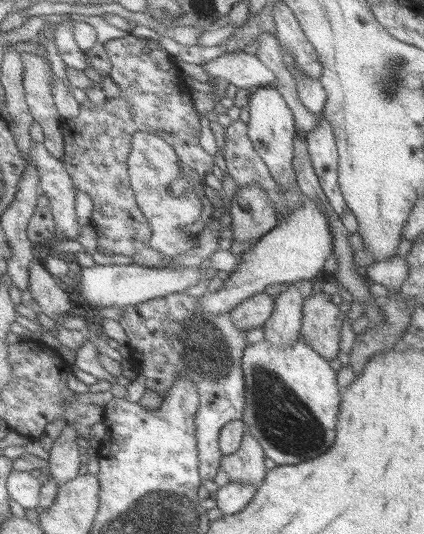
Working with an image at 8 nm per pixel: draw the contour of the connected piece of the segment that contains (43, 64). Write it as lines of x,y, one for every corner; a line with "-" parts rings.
22,53
20,60
22,61
23,68
22,84
25,89
25,103
27,104
30,116
44,130
44,141
42,141
42,144
46,147
46,151
52,157
60,160
60,157
64,155
64,136
62,136
60,128
62,117
57,113
53,99
53,75
51,75
51,67
47,63
46,55

